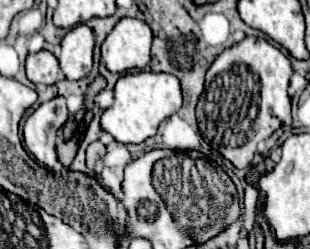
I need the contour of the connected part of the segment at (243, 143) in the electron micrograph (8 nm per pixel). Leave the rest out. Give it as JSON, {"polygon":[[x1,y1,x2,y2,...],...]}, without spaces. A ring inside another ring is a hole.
{"polygon":[[249,35,223,51,205,75,205,91,197,107,203,139,237,169,247,169,257,153,257,143,275,129,292,124,291,97,287,93,291,75,291,59,267,39]]}

